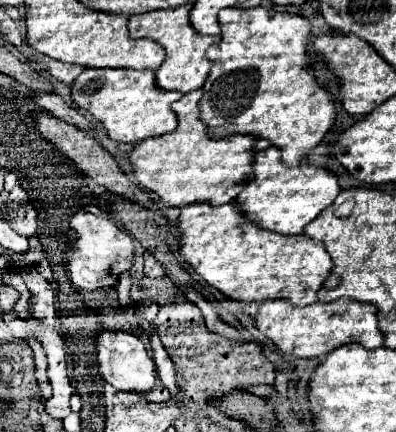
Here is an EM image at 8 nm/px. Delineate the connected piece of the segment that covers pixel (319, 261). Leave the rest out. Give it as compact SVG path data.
M192 204L184 206L180 210L178 222L178 244L180 244L180 254L184 260L218 292L222 292L228 300L240 300L240 302L264 302L264 300L278 300L284 298L292 302L294 306L308 306L314 304L316 292L322 288L326 278L330 276L332 270L332 258L320 246L320 242L306 238L304 234L300 236L282 236L274 234L268 230L260 230L254 226L244 214L240 214L234 206L222 204L222 206L208 206L208 204Z

